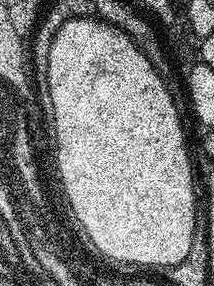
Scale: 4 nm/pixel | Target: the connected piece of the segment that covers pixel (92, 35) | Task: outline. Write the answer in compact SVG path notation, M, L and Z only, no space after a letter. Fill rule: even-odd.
M94 16L73 18L69 22L65 22L65 26L61 26L61 30L57 30L57 34L53 34L53 42L49 46L49 62L47 63L45 83L47 83L47 96L51 99L51 108L55 111L53 132L55 128L55 164L59 167L57 179L60 184L62 184L62 195L69 205L69 211L75 215L76 220L83 220L85 234L91 235L94 244L99 244L101 254L104 258L110 258L110 256L112 256L112 258L116 260L114 263L119 266L138 266L146 270L156 270L165 266L173 266L177 262L181 262L185 258L185 254L189 254L189 246L193 246L193 230L195 229L195 222L197 219L197 213L195 213L195 176L191 173L191 156L187 153L187 140L183 137L183 120L179 117L179 108L175 105L175 100L171 97L171 92L167 89L167 84L163 80L166 80L164 73L158 72L158 70L151 65L149 58L139 49L138 44L136 44L126 32L119 31L114 24L108 24L106 20L101 20Z

